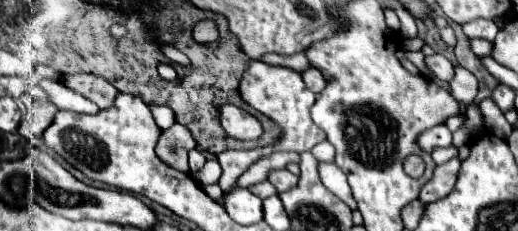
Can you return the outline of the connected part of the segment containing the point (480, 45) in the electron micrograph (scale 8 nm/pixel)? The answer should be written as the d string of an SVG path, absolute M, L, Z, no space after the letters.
M472 38L470 40L470 48L476 56L490 56L490 50L492 50L492 44L488 40L482 40L482 38Z

